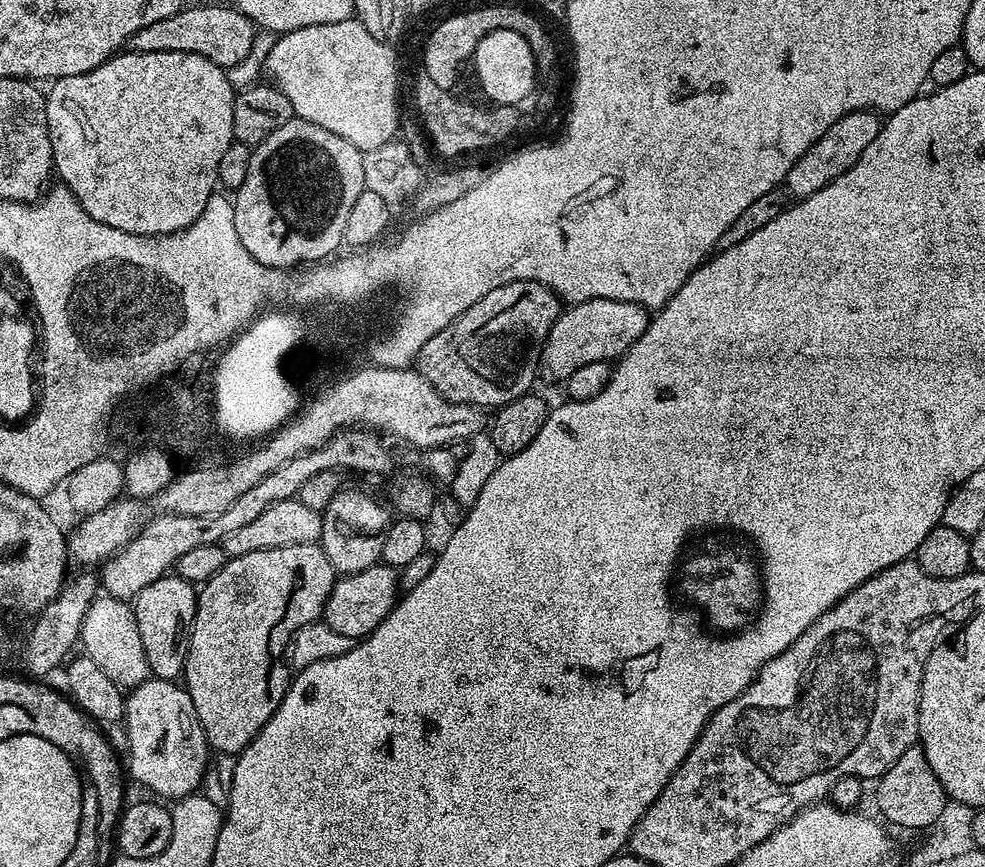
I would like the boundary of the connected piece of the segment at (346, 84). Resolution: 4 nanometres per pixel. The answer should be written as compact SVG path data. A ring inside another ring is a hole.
M356 18L330 22L322 26L306 26L302 30L285 32L268 52L268 72L276 76L280 91L290 98L293 113L306 122L314 122L338 138L346 138L361 152L375 152L390 142L402 123L396 95L400 92L400 76L396 73L396 52L391 43L384 43L370 34Z

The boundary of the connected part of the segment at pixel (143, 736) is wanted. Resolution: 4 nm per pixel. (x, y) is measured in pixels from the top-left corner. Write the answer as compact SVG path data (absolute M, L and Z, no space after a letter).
M143 680L127 693L122 727L128 731L127 775L149 788L153 797L169 796L176 802L193 795L203 785L210 745L187 688L174 680Z

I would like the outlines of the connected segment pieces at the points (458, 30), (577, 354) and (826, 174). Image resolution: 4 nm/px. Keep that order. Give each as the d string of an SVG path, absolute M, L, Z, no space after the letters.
M492 4L489 8L472 8L469 12L456 12L448 16L428 36L424 44L424 66L422 72L430 76L437 85L449 90L455 89L455 84L460 80L460 71L464 63L471 61L476 55L478 42L486 38L494 30L514 30L526 38L530 50L536 59L536 71L541 77L547 78L554 74L553 53L557 48L557 41L552 41L550 33L544 29L544 24L539 15L531 16L524 8L507 8L504 4Z
M594 298L565 307L554 322L540 351L539 375L548 380L566 382L574 370L590 366L590 362L615 362L624 351L648 329L649 309L634 302L618 302L610 298Z
M870 111L851 112L838 118L838 122L834 122L834 126L830 126L830 130L826 130L826 134L822 134L822 138L818 138L818 142L814 142L810 150L806 150L806 154L802 154L802 158L798 158L794 166L790 166L786 181L787 195L796 200L805 200L810 194L818 194L822 186L830 186L830 182L834 182L838 174L846 174L846 170L850 170L854 162L858 162L862 150L866 150L866 146L870 146L870 142L878 138L881 123L881 117Z

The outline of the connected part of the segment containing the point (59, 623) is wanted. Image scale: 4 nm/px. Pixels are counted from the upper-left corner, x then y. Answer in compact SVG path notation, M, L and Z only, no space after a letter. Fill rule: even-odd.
M95 575L76 576L67 581L60 590L60 595L51 600L48 605L35 617L36 633L24 652L24 668L36 678L44 678L47 672L59 669L73 655L80 638L80 627L88 613L88 607L98 596L98 580Z

